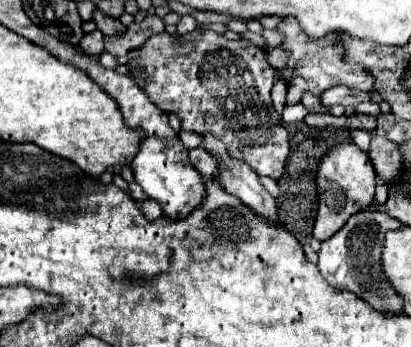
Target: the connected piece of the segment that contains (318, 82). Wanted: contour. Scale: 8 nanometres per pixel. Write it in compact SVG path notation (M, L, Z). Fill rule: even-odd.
M287 17L279 25L279 31L285 35L285 41L281 43L281 47L289 51L287 63L293 69L289 91L287 91L289 105L299 103L305 91L309 91L313 95L321 95L325 89L331 89L335 85L347 85L347 87L363 89L363 91L373 89L373 75L363 65L351 65L345 61L345 49L337 35L329 35L325 39L311 39L301 31L301 27L297 25L297 21L293 17ZM289 21L293 21L293 23L289 23Z

